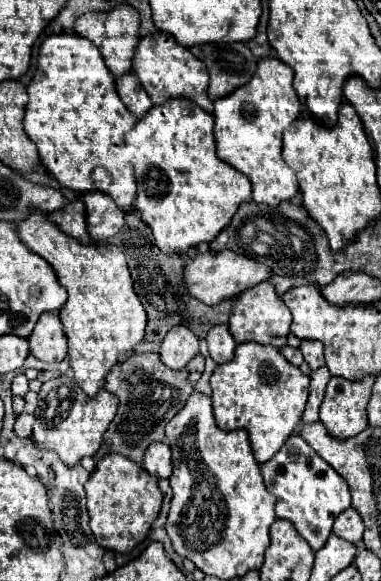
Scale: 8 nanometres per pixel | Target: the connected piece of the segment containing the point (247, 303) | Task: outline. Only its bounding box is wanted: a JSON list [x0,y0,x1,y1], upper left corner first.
[229,282,291,348]

